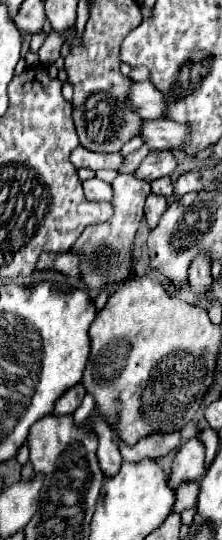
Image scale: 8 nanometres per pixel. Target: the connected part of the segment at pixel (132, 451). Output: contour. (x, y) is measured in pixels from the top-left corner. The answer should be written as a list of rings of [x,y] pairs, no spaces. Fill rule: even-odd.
[[[179,432],[171,434],[155,434],[139,440],[135,446],[127,446],[121,440],[117,440],[117,446],[121,450],[121,456],[129,462],[139,462],[145,458],[157,460],[161,456],[167,456],[171,450],[179,446]]]

